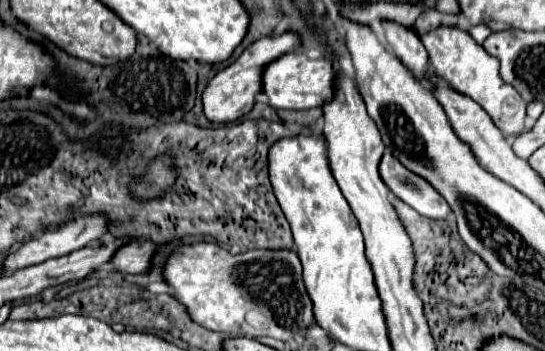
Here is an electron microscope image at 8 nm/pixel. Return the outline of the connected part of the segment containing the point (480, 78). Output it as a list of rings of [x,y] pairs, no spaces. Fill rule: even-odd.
[[[436,28],[424,36],[420,36],[422,44],[428,50],[430,56],[430,66],[432,70],[446,80],[446,84],[454,90],[458,90],[460,94],[466,94],[468,98],[472,98],[474,102],[478,102],[494,120],[494,124],[502,130],[502,134],[508,140],[518,138],[524,130],[526,130],[526,102],[522,100],[522,96],[518,94],[518,90],[514,90],[514,86],[508,86],[506,82],[502,82],[500,74],[498,74],[498,60],[494,56],[490,56],[480,44],[474,42],[474,38],[460,30],[460,28]]]

